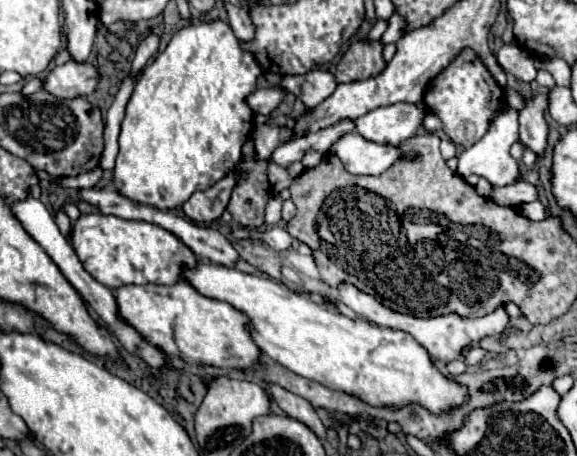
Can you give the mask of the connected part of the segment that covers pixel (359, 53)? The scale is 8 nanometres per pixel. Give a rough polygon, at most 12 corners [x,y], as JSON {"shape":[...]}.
{"shape":[[356,42],[342,56],[336,82],[384,70],[380,42]]}

